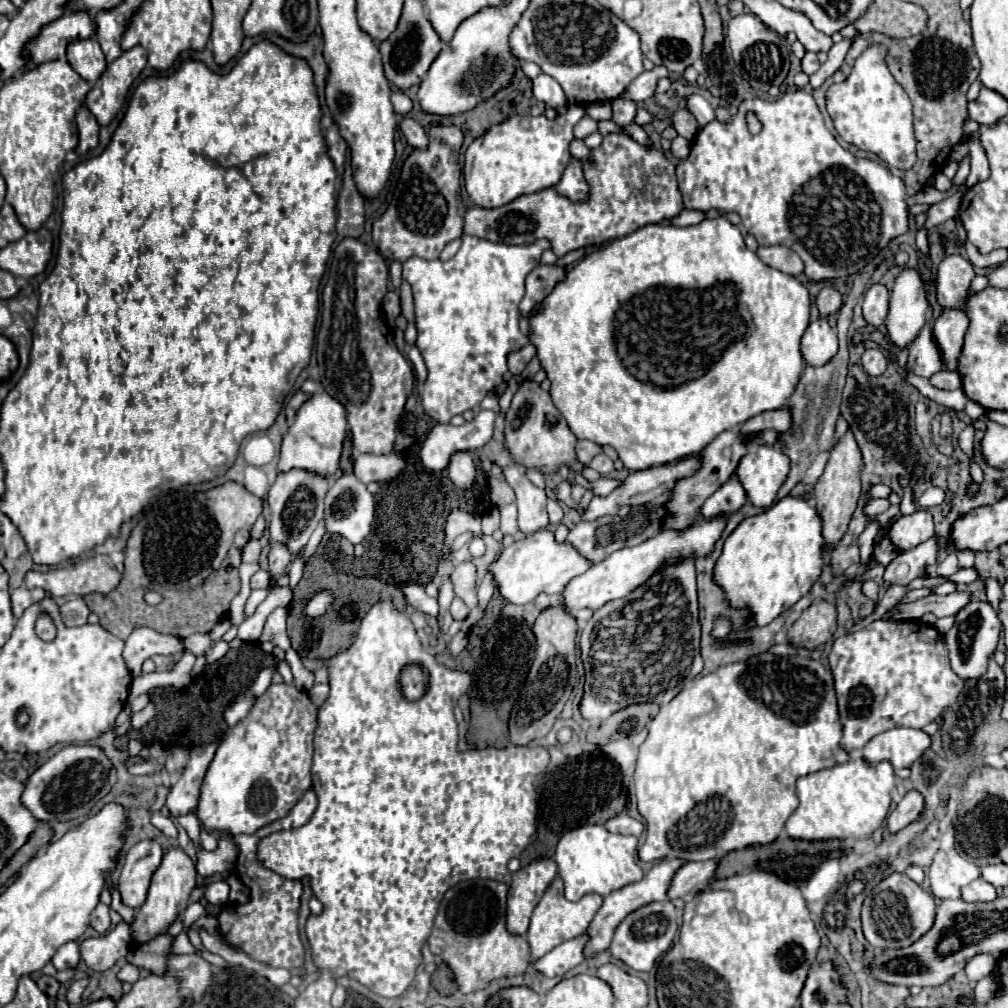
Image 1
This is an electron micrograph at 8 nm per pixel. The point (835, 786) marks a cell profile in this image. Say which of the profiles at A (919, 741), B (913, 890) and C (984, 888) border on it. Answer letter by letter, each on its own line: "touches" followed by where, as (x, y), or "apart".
A: touches (877, 764)
B: apart
C: apart

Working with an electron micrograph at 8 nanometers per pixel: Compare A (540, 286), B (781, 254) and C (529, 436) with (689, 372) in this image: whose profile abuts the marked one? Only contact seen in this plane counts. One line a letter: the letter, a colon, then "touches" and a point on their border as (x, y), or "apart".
A: touches (548, 293)
B: touches (774, 267)
C: touches (561, 413)

